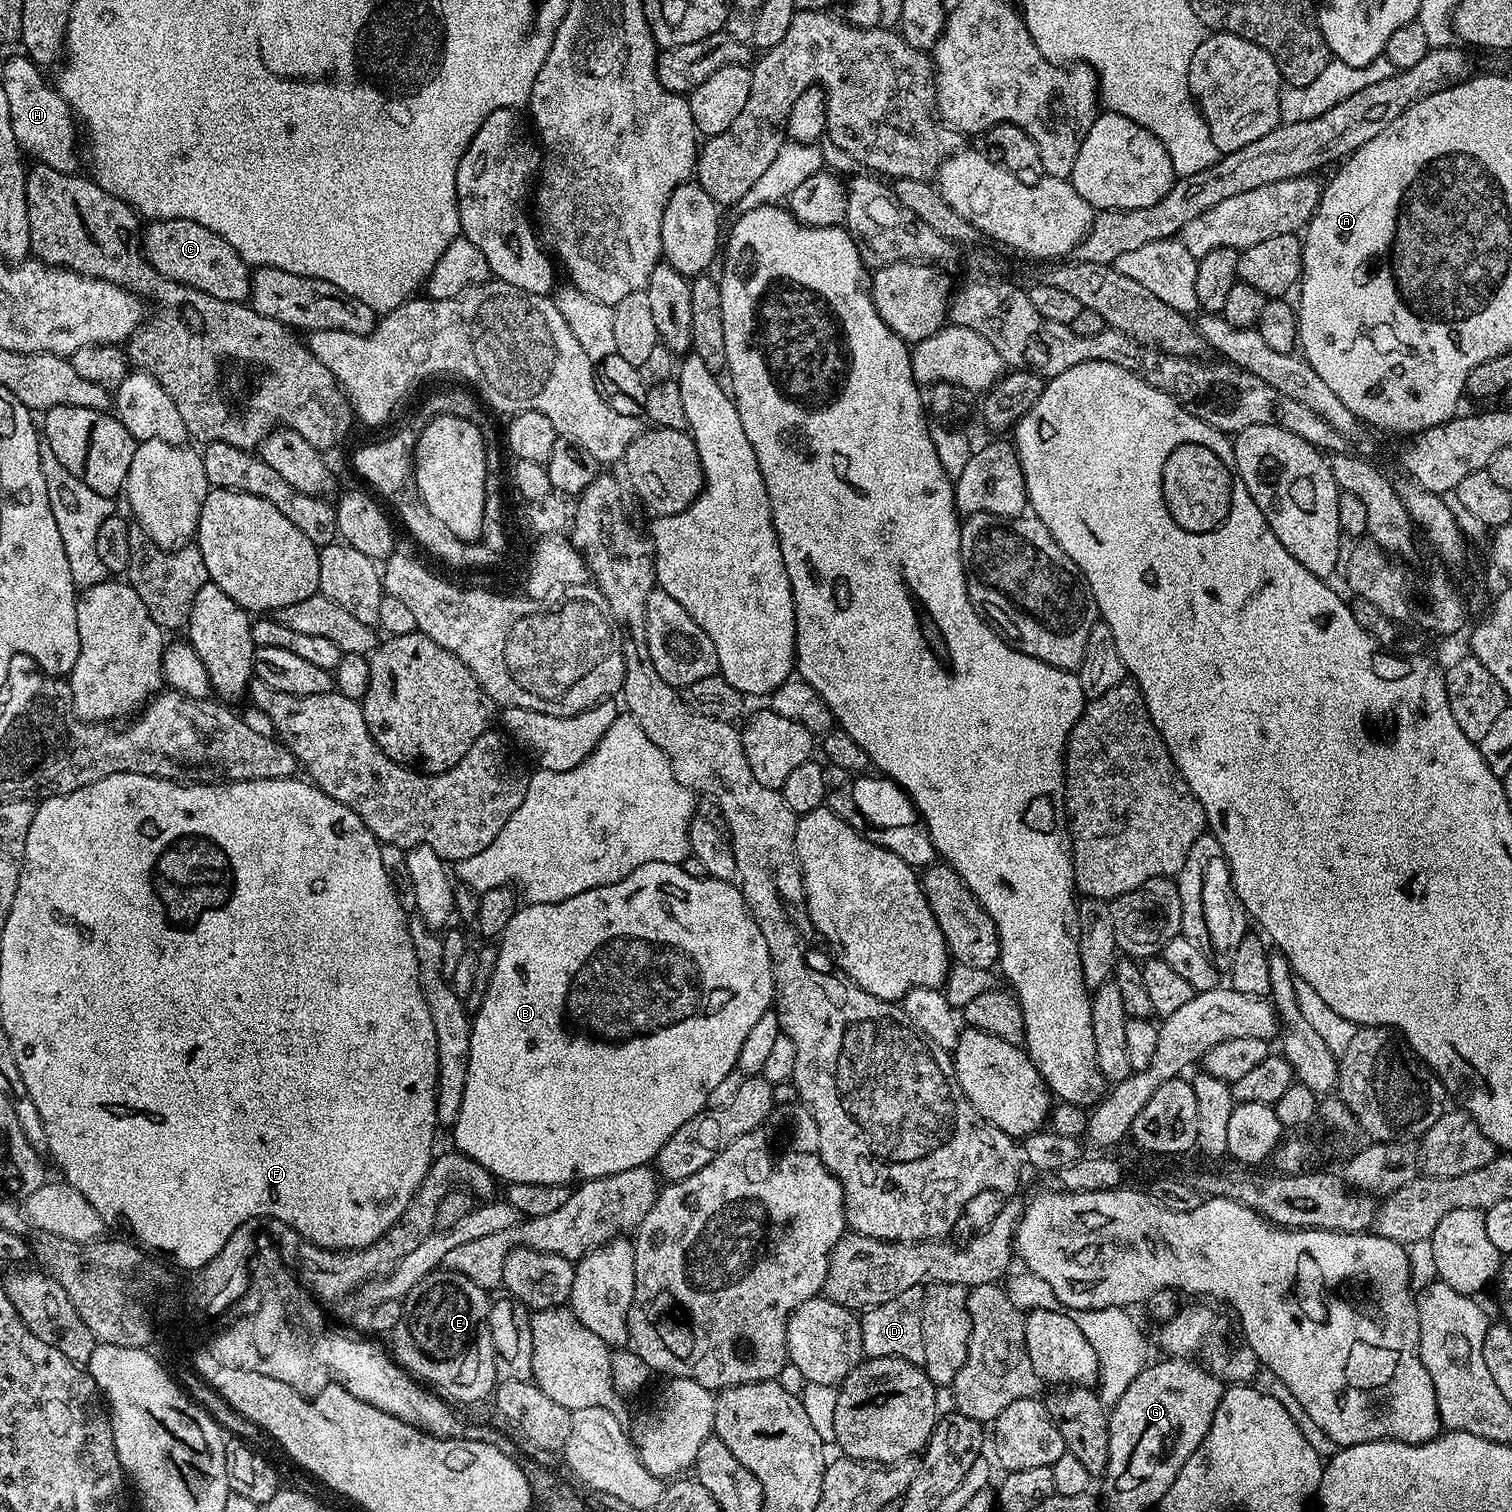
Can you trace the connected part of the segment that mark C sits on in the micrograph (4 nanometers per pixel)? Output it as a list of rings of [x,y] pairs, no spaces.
[[[151,221],[142,232],[142,251],[152,269],[167,280],[210,294],[210,298],[237,302],[249,299],[252,284],[250,266],[240,257],[238,250],[226,242],[226,238],[206,230],[206,226],[198,226],[198,222]]]

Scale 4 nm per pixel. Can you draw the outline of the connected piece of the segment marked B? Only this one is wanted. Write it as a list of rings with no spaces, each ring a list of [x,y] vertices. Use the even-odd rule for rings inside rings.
[[[650,862],[646,866],[638,866],[622,882],[614,882],[610,886],[598,886],[594,890],[586,890],[582,894],[574,894],[574,898],[566,898],[557,904],[529,904],[517,907],[513,917],[507,922],[504,932],[498,937],[497,965],[494,966],[493,977],[490,978],[489,990],[482,999],[481,1008],[471,1017],[472,1033],[470,1034],[470,1050],[468,1051],[468,1069],[466,1070],[466,1090],[462,1094],[462,1110],[458,1114],[456,1123],[451,1129],[456,1139],[455,1147],[464,1155],[478,1162],[484,1169],[491,1172],[497,1181],[508,1184],[562,1184],[575,1185],[577,1182],[602,1178],[610,1174],[618,1174],[622,1170],[634,1170],[651,1165],[656,1155],[670,1142],[670,1134],[678,1130],[678,1126],[686,1126],[694,1114],[704,1111],[708,1107],[708,1095],[726,1074],[730,1074],[738,1062],[738,1050],[742,1050],[742,1041],[750,1029],[758,1023],[758,1018],[766,1014],[773,1007],[776,981],[772,974],[772,959],[770,950],[766,946],[766,938],[762,938],[762,930],[758,930],[758,922],[752,917],[752,912],[740,893],[739,887],[730,880],[713,880],[707,874],[691,876],[687,867],[666,862]]]

